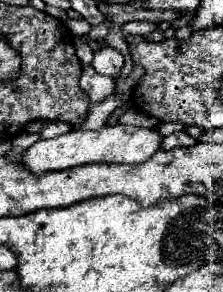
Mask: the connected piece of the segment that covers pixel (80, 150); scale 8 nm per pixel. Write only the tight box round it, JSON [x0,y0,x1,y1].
[22,125,162,175]

